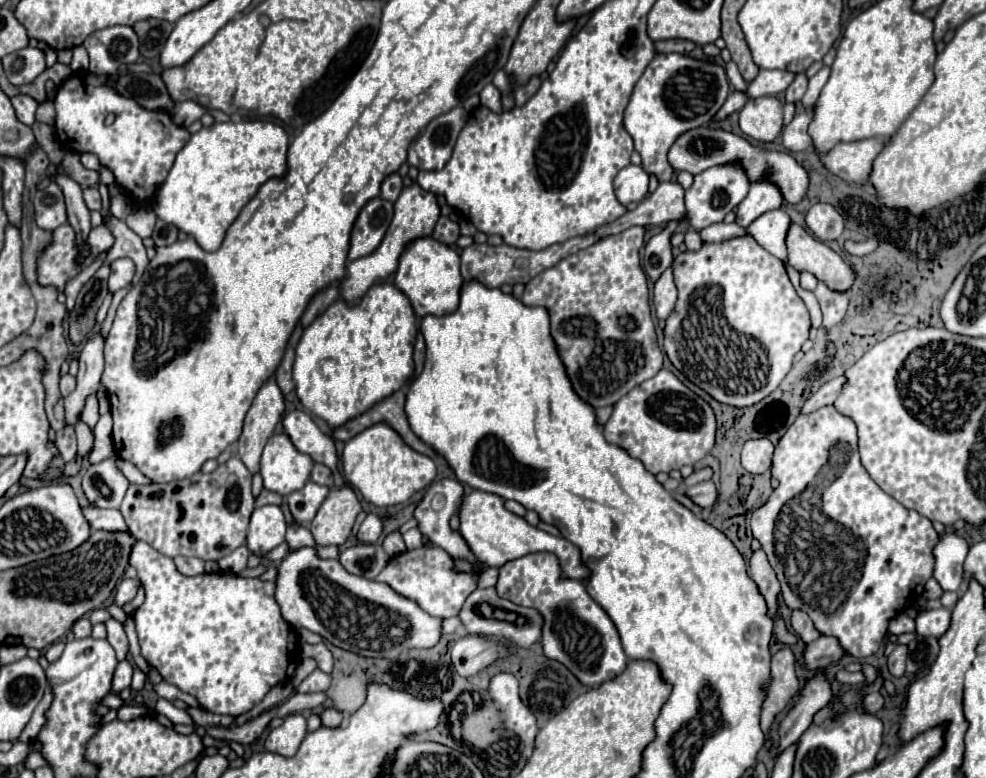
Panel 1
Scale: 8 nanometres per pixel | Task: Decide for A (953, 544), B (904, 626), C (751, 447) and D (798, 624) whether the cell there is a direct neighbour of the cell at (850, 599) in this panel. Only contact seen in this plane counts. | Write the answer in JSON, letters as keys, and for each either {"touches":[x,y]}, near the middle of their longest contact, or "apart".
{"A":{"touches":[932,555]},"B":{"touches":[889,621]},"C":{"touches":[772,457]},"D":{"touches":[810,619]}}

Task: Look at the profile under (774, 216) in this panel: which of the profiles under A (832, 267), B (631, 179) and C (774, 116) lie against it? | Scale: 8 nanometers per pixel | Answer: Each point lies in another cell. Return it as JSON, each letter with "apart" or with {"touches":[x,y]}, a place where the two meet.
{"A":{"touches":[785,243]},"B":"apart","C":"apart"}

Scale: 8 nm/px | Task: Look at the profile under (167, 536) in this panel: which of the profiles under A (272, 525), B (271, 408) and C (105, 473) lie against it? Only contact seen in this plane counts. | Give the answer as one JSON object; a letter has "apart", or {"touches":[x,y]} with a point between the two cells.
{"A":{"touches":[248,525]},"B":{"touches":[243,463]},"C":{"touches":[124,496]}}

